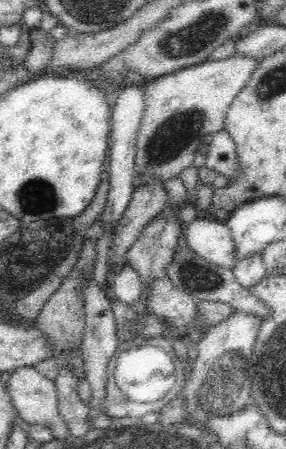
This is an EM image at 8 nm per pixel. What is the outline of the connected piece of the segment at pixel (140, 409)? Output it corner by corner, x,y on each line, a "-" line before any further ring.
120,352
114,353
109,360
106,374
106,394
102,398
102,404
100,404
100,412
98,414
104,413
106,416
112,417
115,420
126,417
141,418
145,414
161,411
166,404
178,396
185,380
183,361
175,358
176,382
166,396
163,396
160,400
154,400
154,402
134,402
120,392
113,375
116,359
119,354

